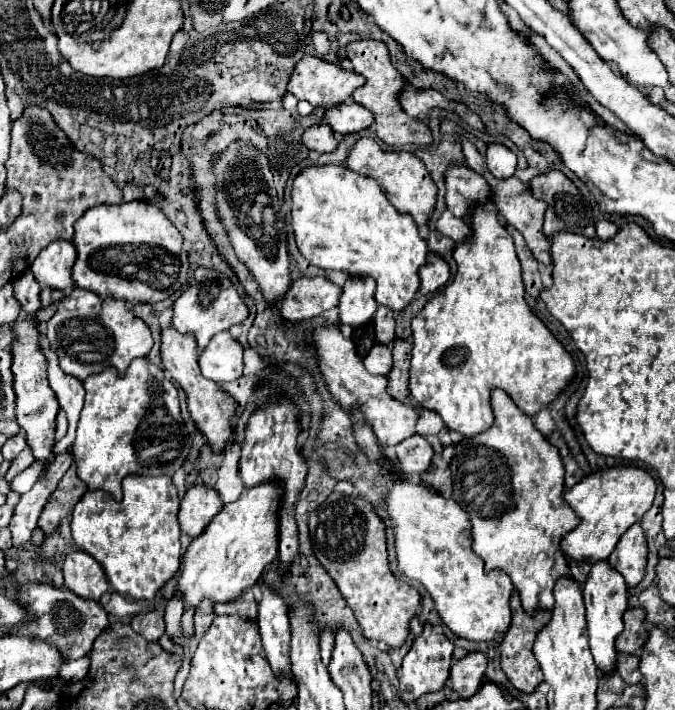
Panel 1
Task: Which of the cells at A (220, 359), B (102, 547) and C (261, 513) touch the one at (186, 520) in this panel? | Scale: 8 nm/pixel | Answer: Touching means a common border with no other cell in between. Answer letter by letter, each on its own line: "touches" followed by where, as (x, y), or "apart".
A: apart
B: touches (177, 516)
C: touches (209, 523)

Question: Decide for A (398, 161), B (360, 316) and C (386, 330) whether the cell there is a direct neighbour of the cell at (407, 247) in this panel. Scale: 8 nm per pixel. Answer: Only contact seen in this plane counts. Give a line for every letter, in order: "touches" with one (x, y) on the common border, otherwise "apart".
A: touches (383, 192)
B: touches (375, 285)
C: touches (388, 307)

